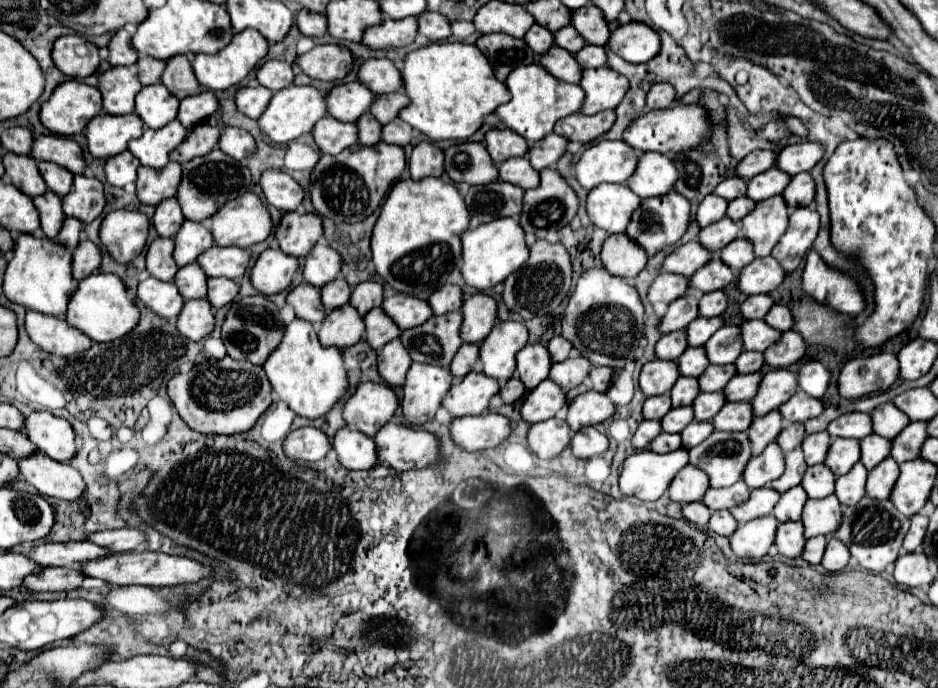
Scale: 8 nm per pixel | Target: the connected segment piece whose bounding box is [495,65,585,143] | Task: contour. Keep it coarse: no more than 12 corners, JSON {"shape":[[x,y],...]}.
{"shape":[[543,65],[507,79],[513,97],[495,113],[529,143],[585,101],[579,85]]}

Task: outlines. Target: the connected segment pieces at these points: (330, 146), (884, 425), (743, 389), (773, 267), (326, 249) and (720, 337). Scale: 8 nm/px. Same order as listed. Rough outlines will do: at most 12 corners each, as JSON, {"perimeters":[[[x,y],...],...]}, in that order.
{"perimeters":[[[323,117],[313,129],[329,155],[359,143],[357,125]],[[893,403],[871,411],[873,431],[895,439],[911,421]],[[761,373],[735,375],[725,389],[727,401],[751,401]],[[773,257],[755,259],[741,269],[745,295],[771,293],[785,279]],[[317,243],[305,259],[305,281],[321,289],[341,273],[341,255]],[[725,325],[705,345],[711,363],[743,351],[739,325]]]}

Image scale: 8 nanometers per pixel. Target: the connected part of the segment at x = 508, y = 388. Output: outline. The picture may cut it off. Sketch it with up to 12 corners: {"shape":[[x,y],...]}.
{"shape":[[511,377],[501,387],[501,399],[515,403],[527,393],[519,377]]}

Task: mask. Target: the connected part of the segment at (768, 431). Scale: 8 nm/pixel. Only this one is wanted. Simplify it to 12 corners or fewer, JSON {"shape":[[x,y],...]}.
{"shape":[[779,411],[755,417],[747,429],[753,455],[777,439],[783,429]]}

